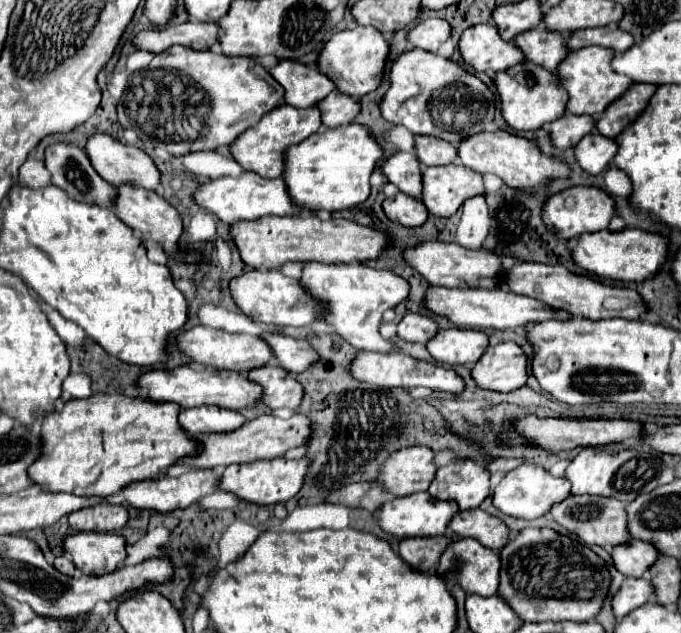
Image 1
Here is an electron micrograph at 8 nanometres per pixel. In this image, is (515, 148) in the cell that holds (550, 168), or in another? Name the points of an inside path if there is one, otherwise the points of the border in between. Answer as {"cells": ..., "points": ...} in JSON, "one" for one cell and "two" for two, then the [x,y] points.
{"cells":"one","points":[[522,167]]}

